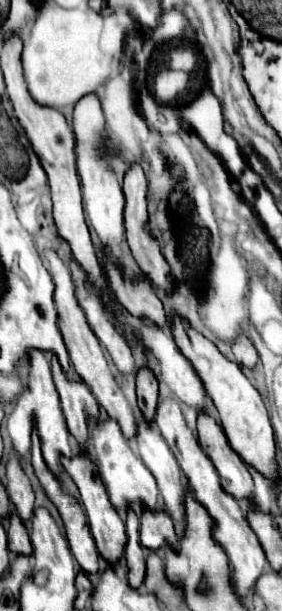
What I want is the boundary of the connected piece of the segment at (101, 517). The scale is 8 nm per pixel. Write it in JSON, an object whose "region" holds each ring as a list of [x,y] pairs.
{"region":[[[73,457],[73,459],[61,459],[61,465],[65,467],[65,471],[71,475],[71,479],[75,481],[75,485],[79,487],[79,493],[81,493],[81,503],[83,503],[83,509],[85,509],[85,517],[87,517],[87,523],[89,523],[89,531],[91,531],[91,537],[95,541],[95,547],[99,551],[99,555],[109,563],[109,565],[115,565],[121,561],[123,557],[123,549],[125,549],[125,523],[121,521],[119,513],[113,509],[107,493],[105,493],[105,487],[97,481],[97,477],[93,475],[95,471],[95,463],[91,461],[91,457]]]}

